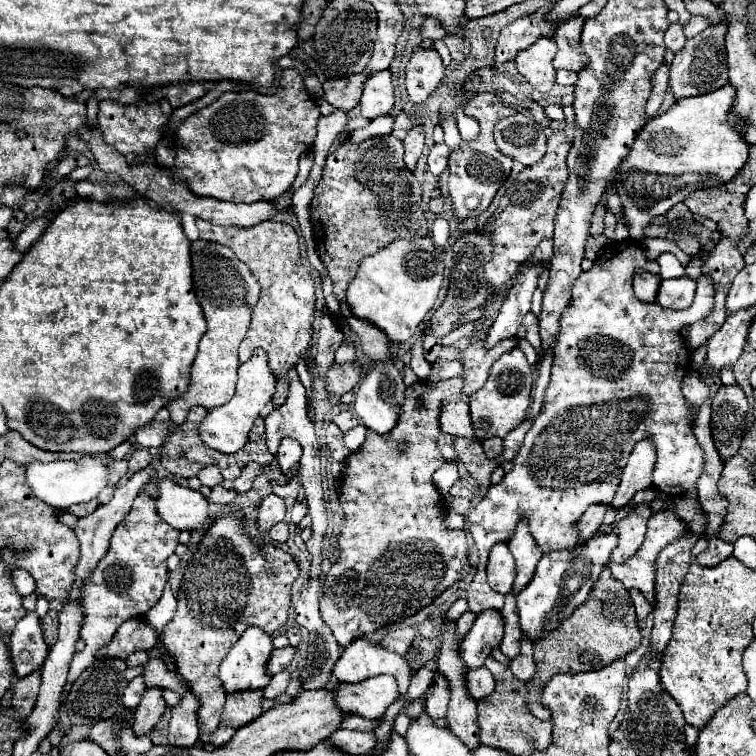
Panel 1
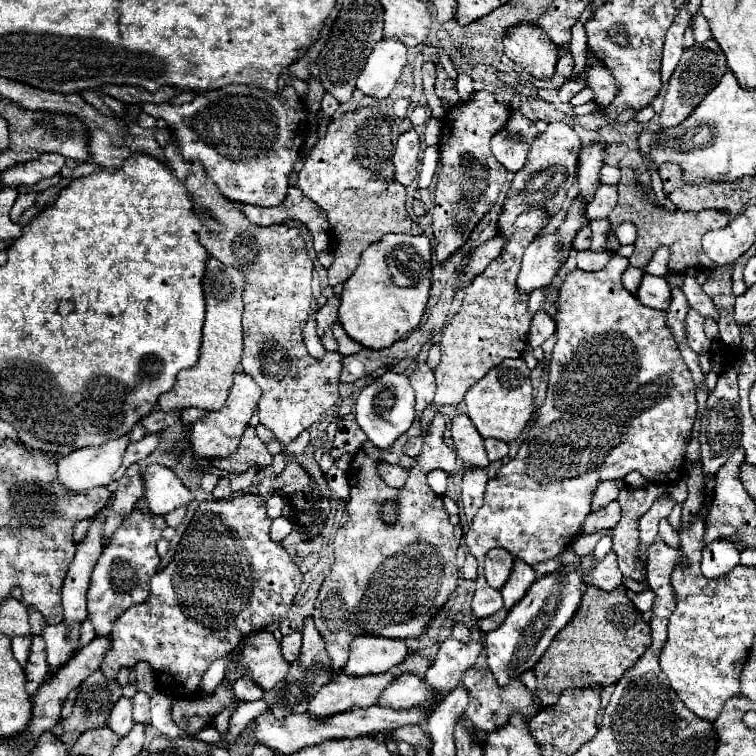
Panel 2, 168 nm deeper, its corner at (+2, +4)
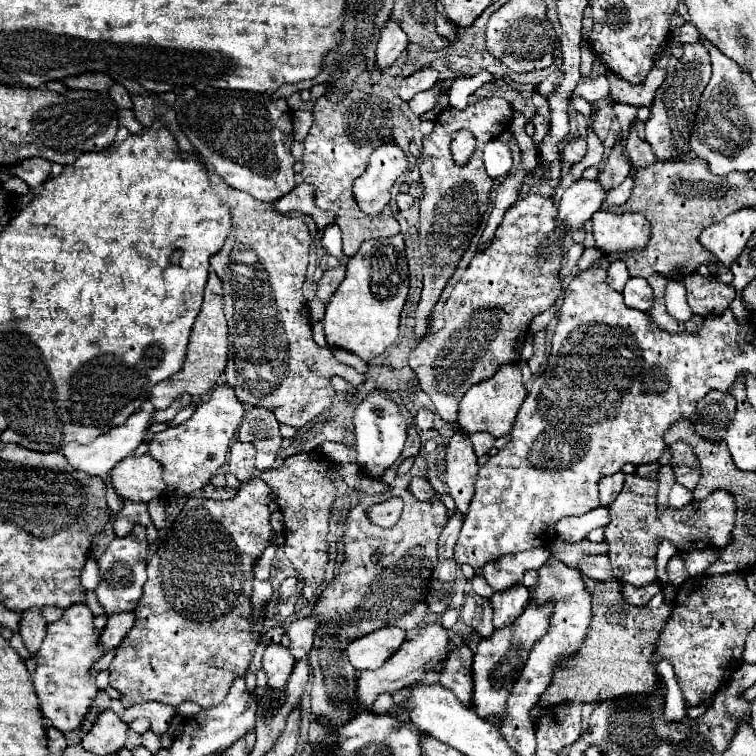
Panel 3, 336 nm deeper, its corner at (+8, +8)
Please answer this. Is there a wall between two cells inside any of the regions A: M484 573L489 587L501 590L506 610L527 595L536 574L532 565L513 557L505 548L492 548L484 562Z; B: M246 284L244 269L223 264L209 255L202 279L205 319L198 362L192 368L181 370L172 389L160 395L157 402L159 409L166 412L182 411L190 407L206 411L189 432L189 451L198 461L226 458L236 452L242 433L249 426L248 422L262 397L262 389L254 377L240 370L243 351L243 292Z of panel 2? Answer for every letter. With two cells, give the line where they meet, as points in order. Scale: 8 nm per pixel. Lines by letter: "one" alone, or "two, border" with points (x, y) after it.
A: two, border (513, 557), (512, 567), (501, 589)
B: two, border (239, 370), (233, 375), (232, 384), (222, 407), (206, 411)

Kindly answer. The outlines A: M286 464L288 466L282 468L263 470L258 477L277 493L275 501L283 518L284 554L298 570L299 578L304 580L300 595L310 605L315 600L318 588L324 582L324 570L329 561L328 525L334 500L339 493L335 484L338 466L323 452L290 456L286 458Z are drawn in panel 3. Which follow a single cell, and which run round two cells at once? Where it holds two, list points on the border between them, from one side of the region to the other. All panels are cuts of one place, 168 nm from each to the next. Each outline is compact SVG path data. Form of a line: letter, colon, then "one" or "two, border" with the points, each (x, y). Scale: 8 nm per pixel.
A: one

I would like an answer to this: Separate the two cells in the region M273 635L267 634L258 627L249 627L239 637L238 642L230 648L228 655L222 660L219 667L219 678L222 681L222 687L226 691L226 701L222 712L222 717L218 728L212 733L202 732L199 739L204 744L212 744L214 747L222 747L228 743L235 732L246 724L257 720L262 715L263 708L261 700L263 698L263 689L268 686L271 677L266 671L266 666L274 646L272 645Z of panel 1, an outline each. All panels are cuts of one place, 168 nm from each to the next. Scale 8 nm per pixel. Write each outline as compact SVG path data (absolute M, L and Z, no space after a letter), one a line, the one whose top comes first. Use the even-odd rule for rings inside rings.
M249 627L230 648L219 667L219 678L226 693L263 690L271 677L266 666L274 646L273 635L258 627Z
M246 690L227 693L222 717L218 728L212 733L202 732L199 739L204 744L222 747L235 732L262 715L263 690Z

